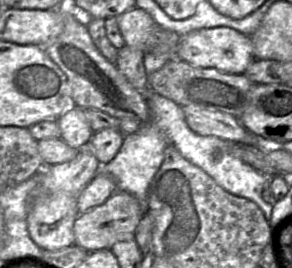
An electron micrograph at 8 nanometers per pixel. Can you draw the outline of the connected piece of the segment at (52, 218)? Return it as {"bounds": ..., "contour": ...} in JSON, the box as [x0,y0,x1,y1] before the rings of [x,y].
{"bounds":[26,148,101,250],"contour":[[[91,148],[77,149],[77,155],[70,161],[44,165],[41,169],[43,193],[36,200],[26,218],[31,239],[42,249],[58,250],[75,242],[73,226],[79,215],[77,201],[86,185],[101,171],[101,164]]]}

